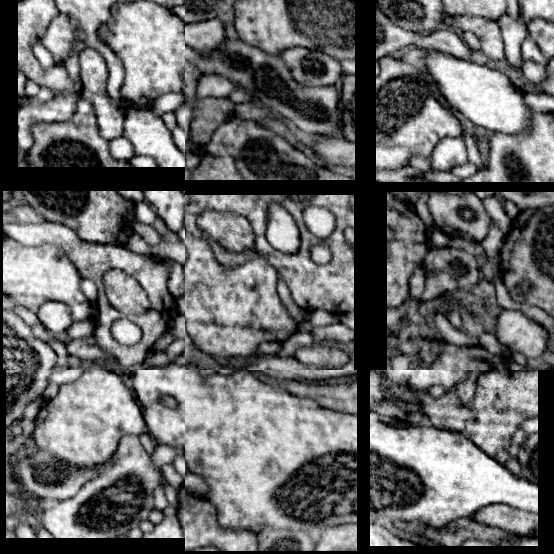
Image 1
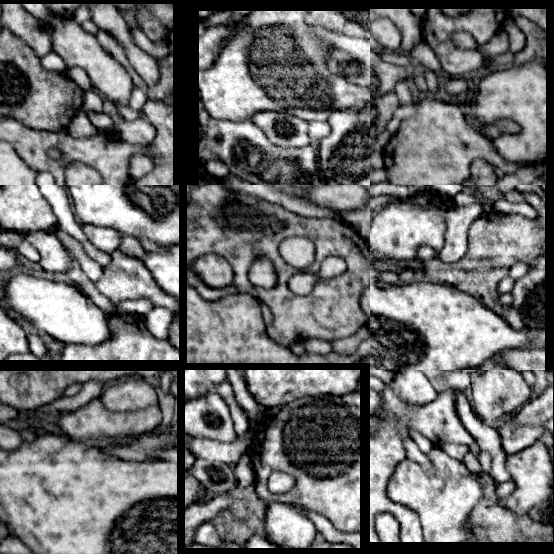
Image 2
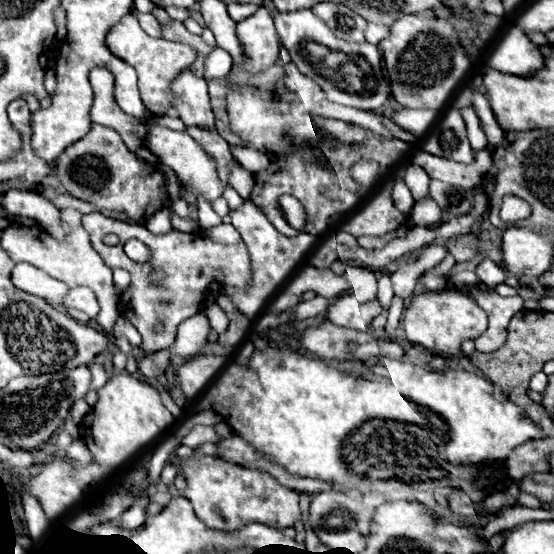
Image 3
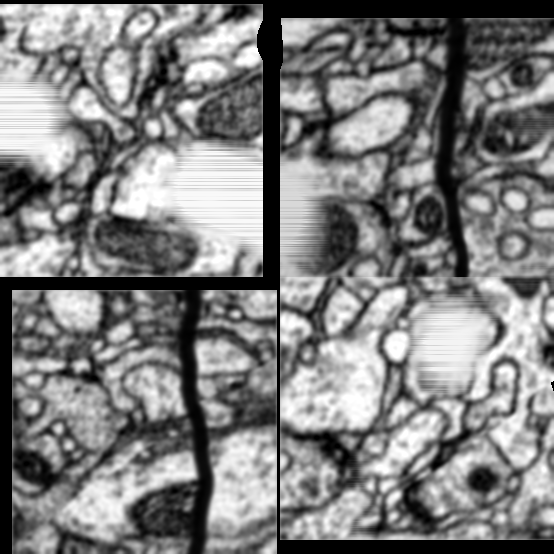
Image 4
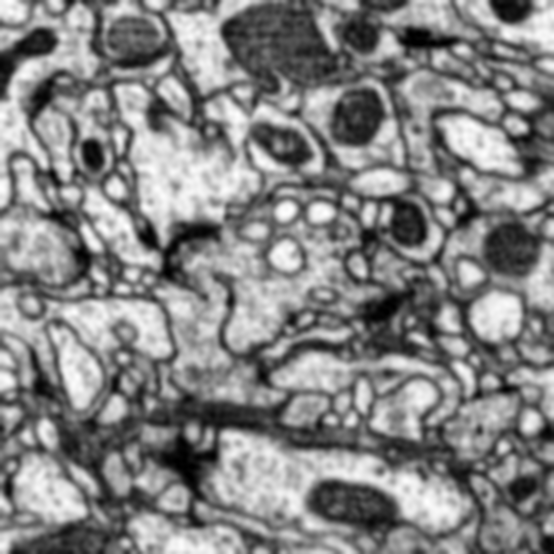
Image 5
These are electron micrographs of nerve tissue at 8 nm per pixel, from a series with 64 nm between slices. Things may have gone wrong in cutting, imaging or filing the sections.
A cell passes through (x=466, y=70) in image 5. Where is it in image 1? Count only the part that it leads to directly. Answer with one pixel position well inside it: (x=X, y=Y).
(x=491, y=39)

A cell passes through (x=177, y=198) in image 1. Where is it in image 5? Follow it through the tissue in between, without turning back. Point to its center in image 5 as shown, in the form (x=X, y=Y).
(x=113, y=223)

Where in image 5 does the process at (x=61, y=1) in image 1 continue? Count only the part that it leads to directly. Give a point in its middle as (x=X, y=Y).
(x=15, y=71)

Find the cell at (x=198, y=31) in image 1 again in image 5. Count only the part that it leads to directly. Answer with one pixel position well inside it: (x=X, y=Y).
(x=179, y=101)

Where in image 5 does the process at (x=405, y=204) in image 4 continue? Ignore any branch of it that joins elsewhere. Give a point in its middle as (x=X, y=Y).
(x=447, y=217)

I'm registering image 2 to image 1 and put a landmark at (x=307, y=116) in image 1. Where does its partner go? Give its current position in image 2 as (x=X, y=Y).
(x=284, y=182)

